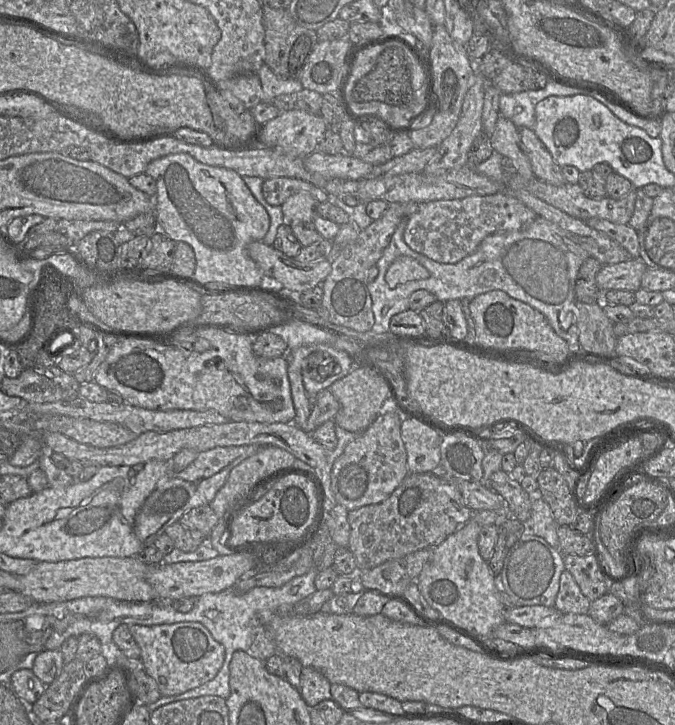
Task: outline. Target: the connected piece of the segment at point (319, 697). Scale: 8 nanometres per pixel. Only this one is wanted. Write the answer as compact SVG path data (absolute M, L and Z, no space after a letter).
M280 655L283 660L294 659L301 666L300 694L309 708L316 707L324 700L332 700L331 683L318 670L313 667L303 667L300 661L294 657Z

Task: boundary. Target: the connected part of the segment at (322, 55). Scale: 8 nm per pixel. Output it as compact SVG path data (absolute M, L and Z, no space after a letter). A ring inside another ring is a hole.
M348 39L318 41L299 77L302 87L321 95L335 94L349 46Z

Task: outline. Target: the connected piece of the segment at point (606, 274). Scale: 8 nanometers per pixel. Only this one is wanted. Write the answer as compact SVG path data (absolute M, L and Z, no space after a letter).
M641 259L603 265L596 275L596 284L600 291L636 292L641 288L641 279L647 269L648 267Z

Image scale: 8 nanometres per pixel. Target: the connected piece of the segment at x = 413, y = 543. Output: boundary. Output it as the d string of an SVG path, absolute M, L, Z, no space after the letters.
M432 472L409 473L402 484L383 502L349 511L351 534L348 548L355 556L358 571L369 570L389 560L402 560L415 551L433 548L467 523L473 514L452 481Z

